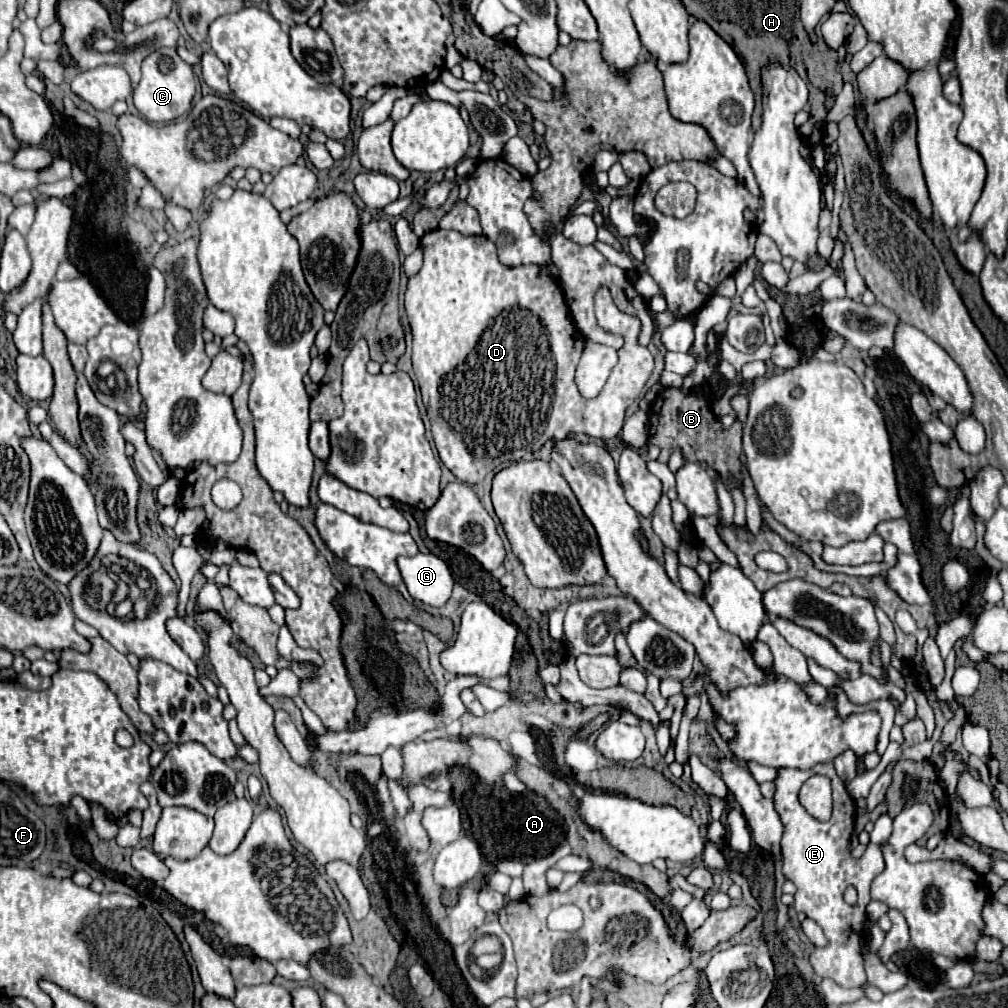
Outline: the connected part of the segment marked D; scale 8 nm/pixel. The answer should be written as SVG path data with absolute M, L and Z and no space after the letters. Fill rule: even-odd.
M438 228L426 232L422 244L426 246L424 264L418 274L408 278L404 294L404 308L414 336L412 366L440 460L458 480L480 484L498 464L520 460L528 452L538 452L550 438L566 438L572 434L616 436L622 430L626 408L640 396L654 368L650 350L638 344L638 318L618 310L618 334L626 338L626 344L618 350L620 360L610 372L600 396L586 400L574 384L574 370L584 338L576 330L558 286L550 278L540 276L536 266L502 266L496 256L496 246L486 236L464 236L454 230ZM548 370L554 372L554 398L544 422L544 374Z

